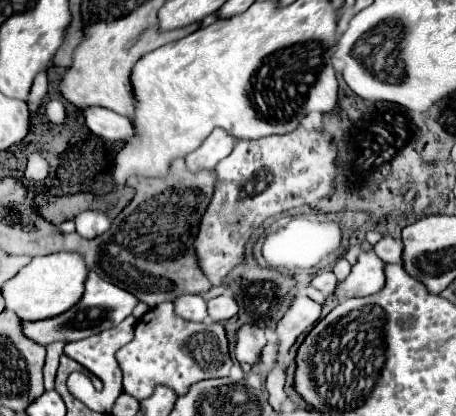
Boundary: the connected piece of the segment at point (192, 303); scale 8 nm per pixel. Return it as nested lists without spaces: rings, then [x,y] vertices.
[[[183,294],[173,300],[175,304],[175,314],[181,316],[183,320],[193,320],[193,322],[209,322],[207,314],[207,304],[201,296],[195,294]]]

